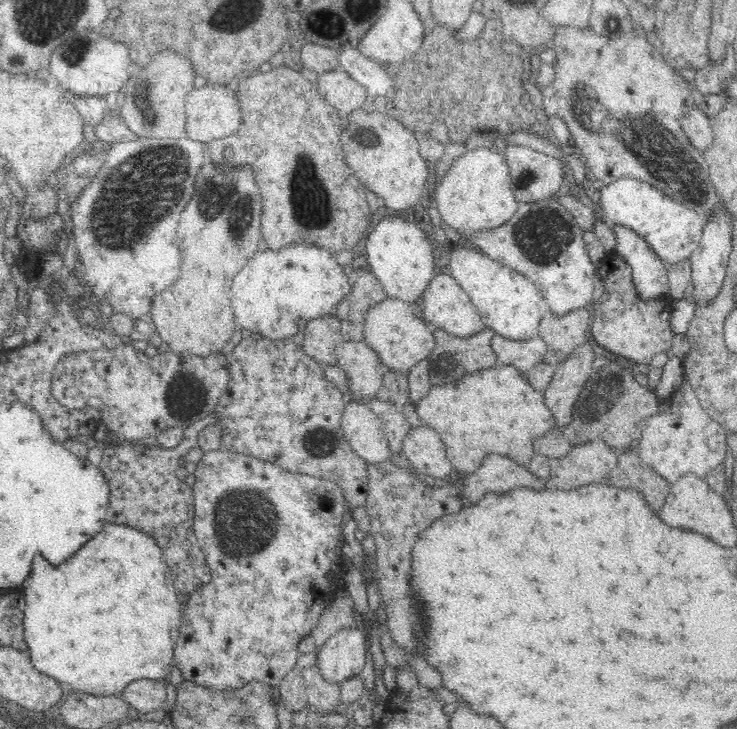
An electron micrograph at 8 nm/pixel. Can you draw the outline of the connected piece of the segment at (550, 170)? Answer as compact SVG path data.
M508 145L503 154L510 169L514 197L519 203L550 200L561 193L563 188L561 183L568 170L563 162L556 162L558 158L523 145Z

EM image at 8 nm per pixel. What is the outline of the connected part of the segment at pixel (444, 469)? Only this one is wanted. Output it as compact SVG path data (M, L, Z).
M428 426L411 428L404 438L402 450L416 473L430 476L433 482L446 482L455 469L448 458L440 436Z

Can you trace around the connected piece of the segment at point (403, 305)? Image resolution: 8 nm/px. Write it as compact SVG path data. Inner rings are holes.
M385 299L376 306L382 314L376 314L374 320L367 318L367 329L364 339L376 351L380 361L385 365L388 378L396 378L399 374L406 374L421 360L429 359L432 350L436 348L434 330L430 332L428 324L414 312L414 306L398 299Z

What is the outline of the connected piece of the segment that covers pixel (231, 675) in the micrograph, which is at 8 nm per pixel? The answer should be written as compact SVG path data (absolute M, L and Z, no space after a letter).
M225 448L204 452L196 464L194 475L195 482L192 486L194 524L192 528L195 538L200 542L200 549L204 551L211 572L211 582L191 593L188 601L182 605L179 637L173 650L175 664L181 670L184 679L209 689L233 690L243 687L251 680L257 680L272 687L278 686L284 676L296 666L296 658L300 658L302 638L306 638L306 635L312 634L312 630L316 630L324 610L336 598L337 592L344 584L342 578L336 578L336 566L340 566L340 562L345 563L341 547L344 546L344 527L349 514L344 490L336 482L310 477L304 473L292 473L270 461L263 461Z

